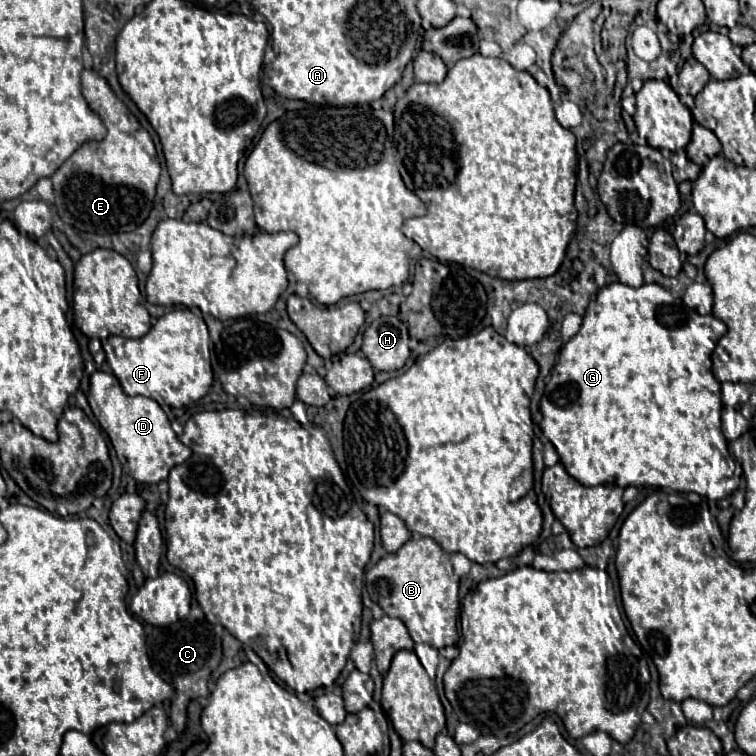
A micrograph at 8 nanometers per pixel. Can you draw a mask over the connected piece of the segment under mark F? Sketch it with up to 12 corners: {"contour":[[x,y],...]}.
{"contour":[[162,315],[144,337],[112,335],[106,362],[128,395],[171,407],[212,385],[204,319]]}

